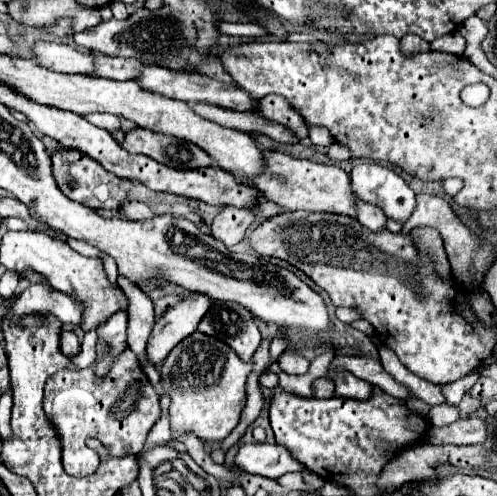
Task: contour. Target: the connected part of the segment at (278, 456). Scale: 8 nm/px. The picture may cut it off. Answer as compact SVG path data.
M240 444L234 456L234 466L242 472L258 474L266 478L278 478L286 472L302 472L302 464L296 462L290 452L280 444Z

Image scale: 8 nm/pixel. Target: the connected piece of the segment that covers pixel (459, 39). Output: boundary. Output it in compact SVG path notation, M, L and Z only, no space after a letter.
M450 32L450 34L444 34L442 38L436 38L432 44L430 44L432 50L440 50L440 52L448 52L448 54L456 54L456 56L462 56L464 54L464 48L466 48L466 40L460 32Z

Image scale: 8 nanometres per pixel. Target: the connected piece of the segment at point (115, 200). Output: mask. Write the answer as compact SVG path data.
M60 148L52 154L52 174L56 184L60 186L62 194L70 200L78 200L88 208L108 208L108 210L120 210L120 206L126 202L128 194L120 186L122 178L110 174L104 170L102 164L98 164L94 158L82 154L80 150L72 148Z

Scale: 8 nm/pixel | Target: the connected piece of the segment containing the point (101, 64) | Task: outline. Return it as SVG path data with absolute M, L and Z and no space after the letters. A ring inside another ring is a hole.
M92 54L94 70L90 76L94 78L112 78L112 80L134 80L138 68L142 66L140 60L134 58L112 58L104 54Z

